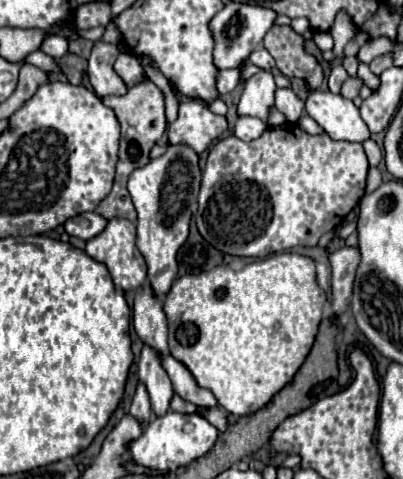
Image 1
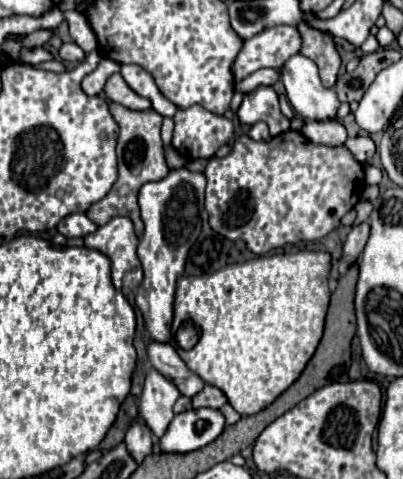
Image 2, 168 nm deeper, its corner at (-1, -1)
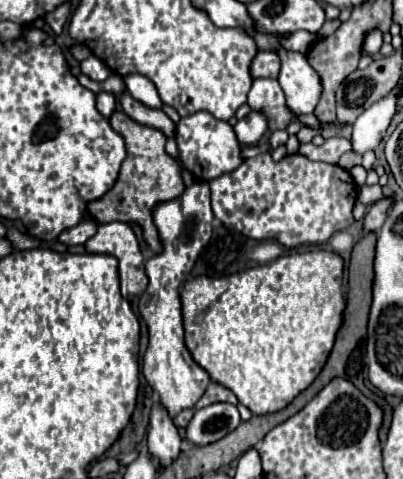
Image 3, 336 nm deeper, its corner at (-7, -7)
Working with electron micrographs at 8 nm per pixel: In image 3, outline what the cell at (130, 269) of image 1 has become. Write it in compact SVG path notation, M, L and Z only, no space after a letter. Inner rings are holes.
M127 223L99 225L99 231L85 243L87 253L107 253L119 261L120 291L123 297L141 295L147 289L147 273L139 239Z

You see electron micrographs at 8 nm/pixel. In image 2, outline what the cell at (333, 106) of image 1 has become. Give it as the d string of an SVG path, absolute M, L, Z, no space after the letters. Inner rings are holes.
M299 53L289 57L281 69L281 81L285 85L285 95L297 115L313 121L335 119L339 99L335 89L323 87L317 65L311 59Z

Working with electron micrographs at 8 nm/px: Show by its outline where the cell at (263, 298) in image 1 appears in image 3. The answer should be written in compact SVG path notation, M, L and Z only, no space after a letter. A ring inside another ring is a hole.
M321 248L285 254L271 263L219 279L189 279L181 287L185 345L195 363L201 365L215 383L231 389L239 403L253 415L277 413L313 383L329 357L345 309L341 279L343 259Z

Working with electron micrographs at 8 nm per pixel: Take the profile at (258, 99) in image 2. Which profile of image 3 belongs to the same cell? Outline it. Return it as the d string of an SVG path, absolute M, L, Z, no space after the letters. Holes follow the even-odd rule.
M251 111L247 117L237 121L233 129L235 129L237 139L243 145L255 145L267 133L269 125L267 125L267 117L261 111Z

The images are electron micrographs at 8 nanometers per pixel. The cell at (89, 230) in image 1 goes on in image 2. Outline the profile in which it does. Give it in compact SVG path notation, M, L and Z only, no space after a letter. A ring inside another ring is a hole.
M73 213L65 217L56 227L66 238L85 237L97 229L97 225L85 213Z

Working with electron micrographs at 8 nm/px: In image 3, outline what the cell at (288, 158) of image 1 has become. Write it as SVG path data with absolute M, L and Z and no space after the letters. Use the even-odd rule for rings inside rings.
M259 153L253 159L245 159L235 171L225 173L213 181L211 187L211 205L215 217L227 229L235 229L237 233L255 239L255 241L277 241L283 247L297 247L297 245L317 245L325 243L333 233L345 231L353 223L353 205L357 201L357 185L351 173L339 165L311 161L301 153L285 155L281 161L273 161L271 155Z

